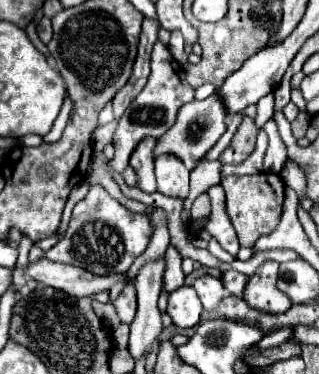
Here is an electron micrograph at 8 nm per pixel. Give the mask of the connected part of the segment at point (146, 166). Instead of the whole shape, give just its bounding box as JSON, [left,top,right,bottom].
[130,138,156,192]

